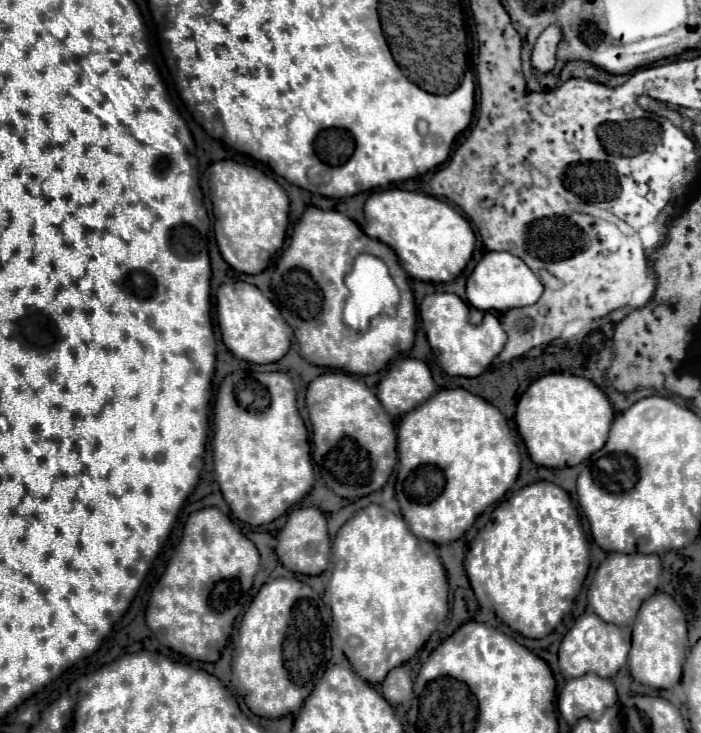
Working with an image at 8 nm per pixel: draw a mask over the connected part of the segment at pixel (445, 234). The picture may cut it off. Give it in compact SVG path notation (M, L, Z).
M382 190L370 194L364 204L364 232L388 244L400 260L400 266L416 280L452 282L468 264L474 250L474 230L470 222L446 202L408 190Z

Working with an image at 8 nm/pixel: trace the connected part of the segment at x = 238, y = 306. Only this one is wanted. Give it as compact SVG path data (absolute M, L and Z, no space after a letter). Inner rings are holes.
M232 282L222 284L216 292L216 310L218 326L226 348L240 360L254 364L278 362L292 344L292 328L284 322L278 308L252 284Z

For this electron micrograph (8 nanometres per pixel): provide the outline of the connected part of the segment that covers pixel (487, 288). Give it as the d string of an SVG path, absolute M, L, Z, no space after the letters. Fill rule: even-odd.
M486 252L466 280L466 298L478 310L506 312L512 308L532 306L542 296L542 290L538 276L510 252Z

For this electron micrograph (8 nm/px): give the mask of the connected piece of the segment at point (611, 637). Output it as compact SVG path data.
M586 612L574 622L574 626L570 628L570 632L564 636L560 644L558 650L560 672L564 678L578 678L588 672L594 672L602 678L612 678L626 664L628 650L630 644L624 640L618 626L602 622L594 612Z

